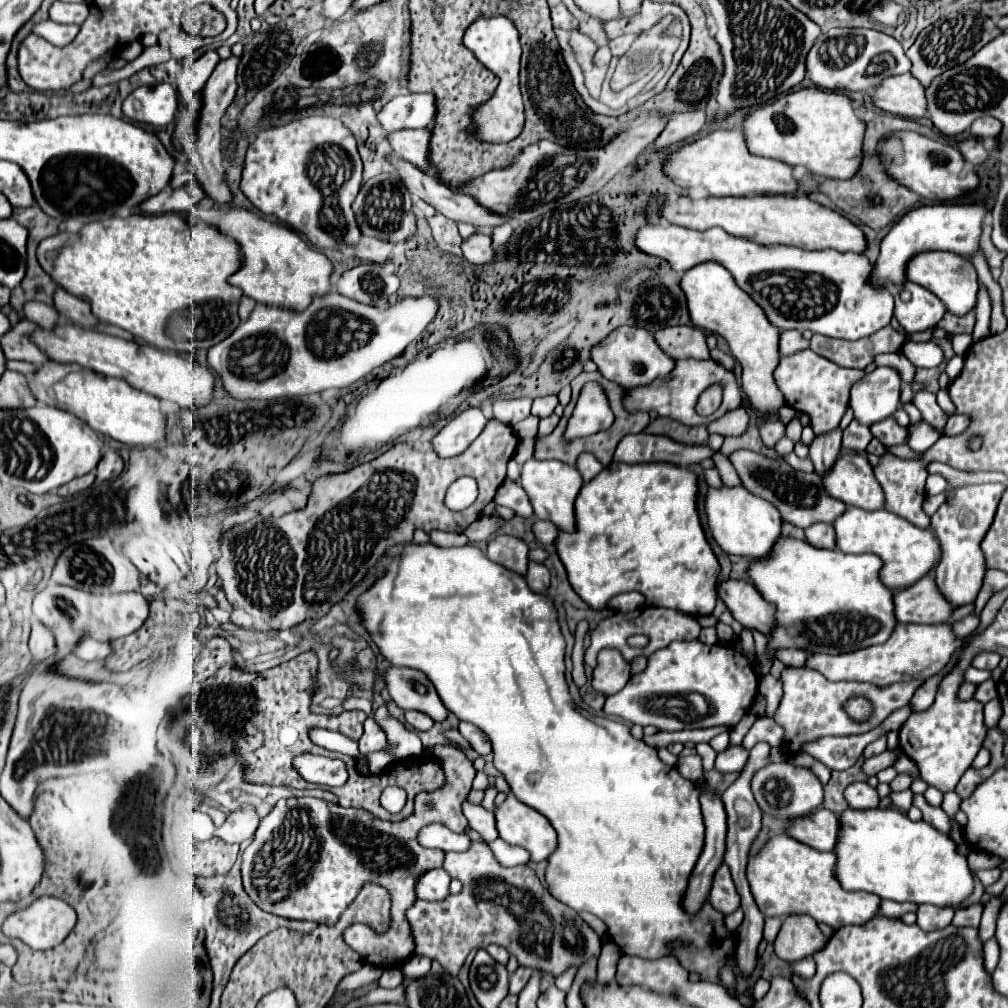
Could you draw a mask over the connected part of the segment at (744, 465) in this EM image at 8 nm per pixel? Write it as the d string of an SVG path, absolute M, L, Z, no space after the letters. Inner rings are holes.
M734 451L730 455L730 463L738 471L738 477L742 479L742 485L748 487L752 493L760 495L762 499L770 501L782 515L784 523L792 523L796 527L810 527L812 523L834 523L840 513L844 513L846 505L838 499L832 499L822 483L818 483L818 473L802 473L792 469L788 463L778 459L768 459L754 451Z

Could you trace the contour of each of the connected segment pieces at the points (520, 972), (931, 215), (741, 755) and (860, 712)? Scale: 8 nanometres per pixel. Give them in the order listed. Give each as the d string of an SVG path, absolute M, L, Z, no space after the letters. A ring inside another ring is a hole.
M518 967L518 969L510 975L510 995L518 995L518 993L524 989L524 985L528 983L530 975L532 975L532 969L528 969L528 967Z
M972 203L972 205L928 205L928 207L916 207L908 211L900 221L894 223L894 227L888 231L888 235L880 243L880 257L874 265L872 273L872 285L886 287L888 283L892 285L902 285L904 281L904 267L906 261L912 259L912 255L922 253L922 251L952 251L962 257L974 255L980 247L980 233L982 233L982 219L988 213L986 203Z
M734 745L732 749L726 749L722 753L718 753L716 757L716 769L722 773L732 773L732 771L742 771L746 761L748 761L748 749L744 749L742 745Z
M852 697L846 703L846 711L848 711L848 715L852 715L852 719L864 721L872 713L872 705L868 705L868 701L864 697Z

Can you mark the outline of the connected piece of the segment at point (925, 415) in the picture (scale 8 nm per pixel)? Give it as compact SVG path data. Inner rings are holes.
M918 391L918 393L914 393L912 403L920 409L922 419L924 419L926 423L930 423L930 425L934 425L934 427L938 427L938 429L944 427L944 423L946 423L946 413L944 413L944 411L940 409L940 405L936 403L936 395L934 395L934 393L930 393L930 391Z

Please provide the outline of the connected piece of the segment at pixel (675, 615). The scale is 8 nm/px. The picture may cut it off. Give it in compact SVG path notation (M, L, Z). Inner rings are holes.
M644 605L644 607L638 607L636 611L630 611L630 613L614 613L610 617L602 619L598 623L598 627L590 633L590 645L586 649L584 663L590 665L590 667L596 667L596 657L598 657L598 653L602 649L618 649L626 661L632 661L634 657L640 657L640 655L650 657L654 651L666 647L672 641L692 641L692 639L698 639L698 635L700 635L700 623L696 621L694 615L676 609L664 609L664 607ZM632 635L646 635L650 639L648 647L646 649L628 647L626 639L632 637Z

